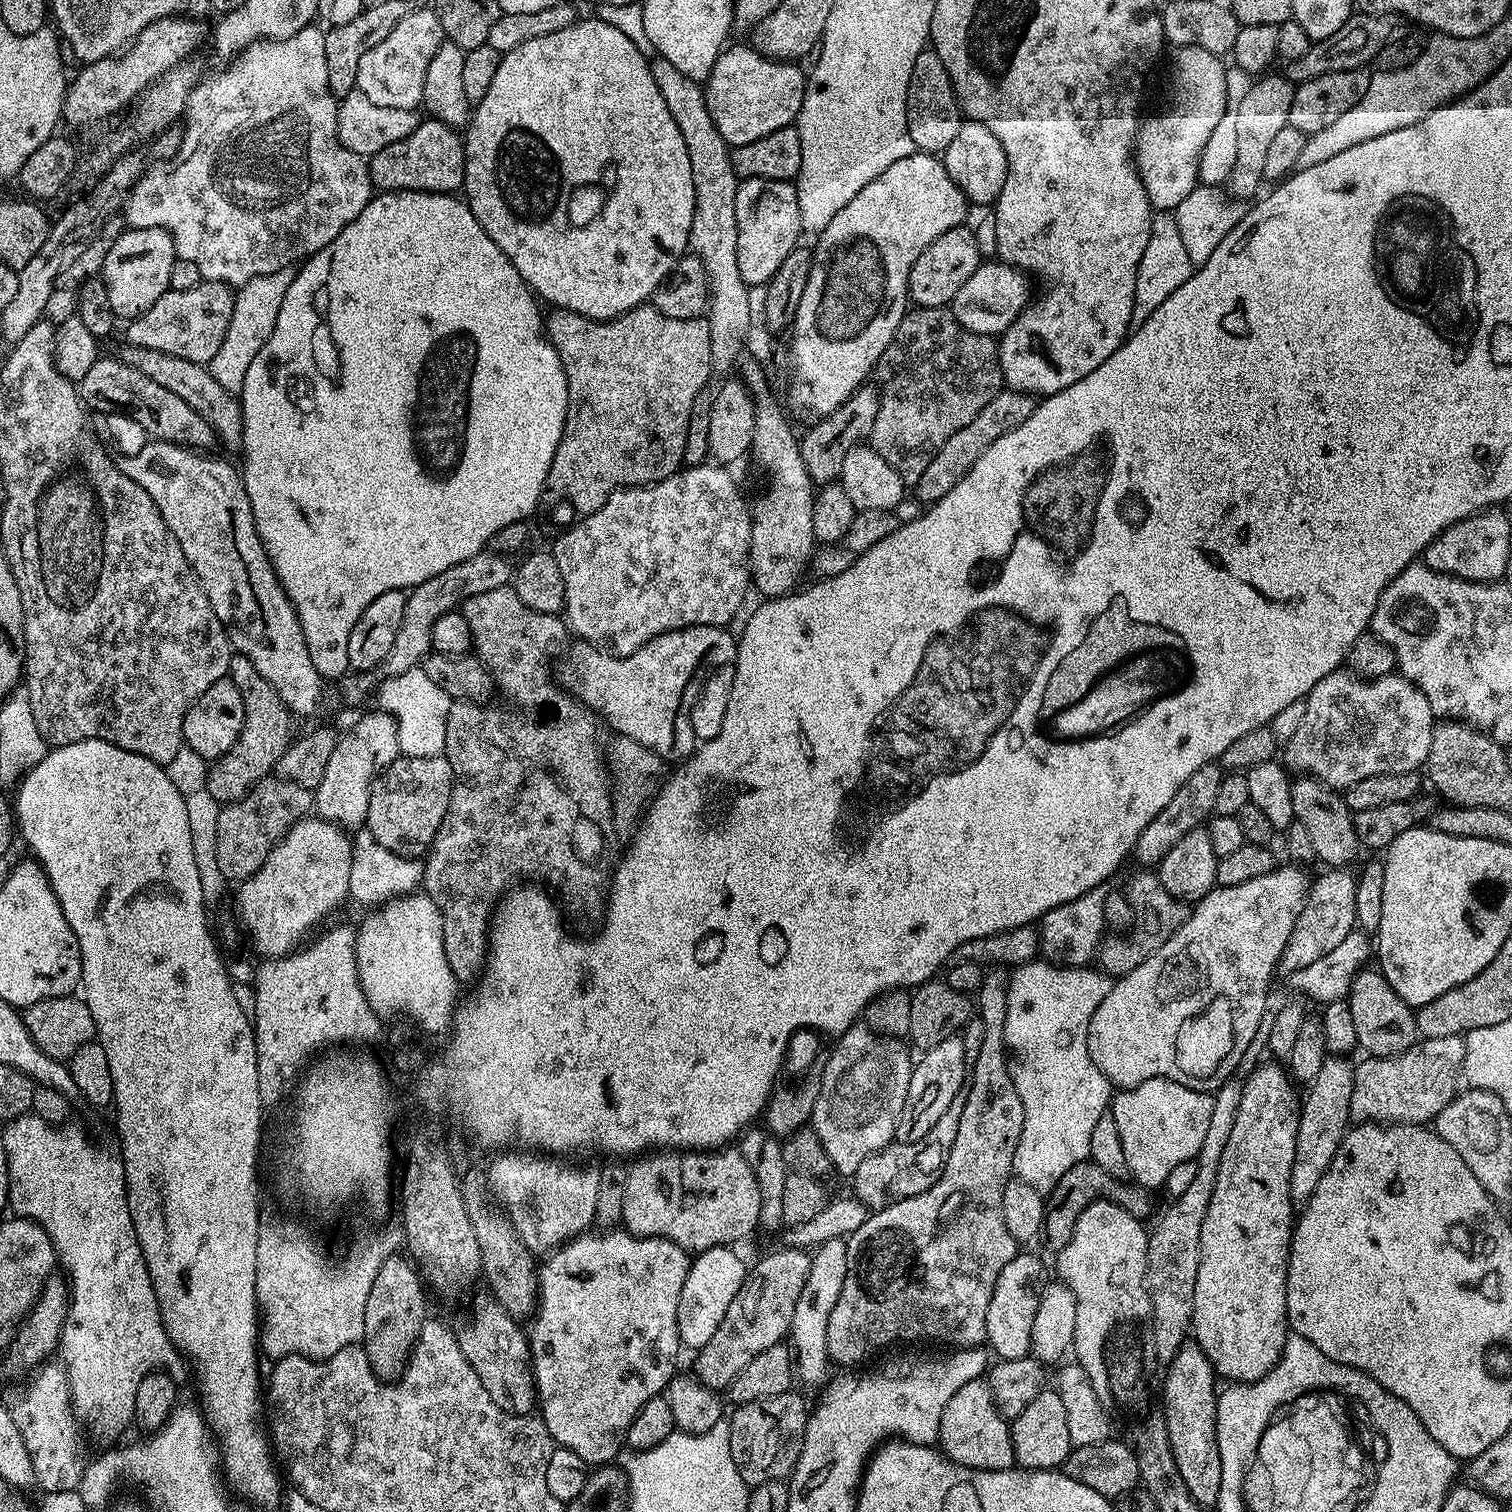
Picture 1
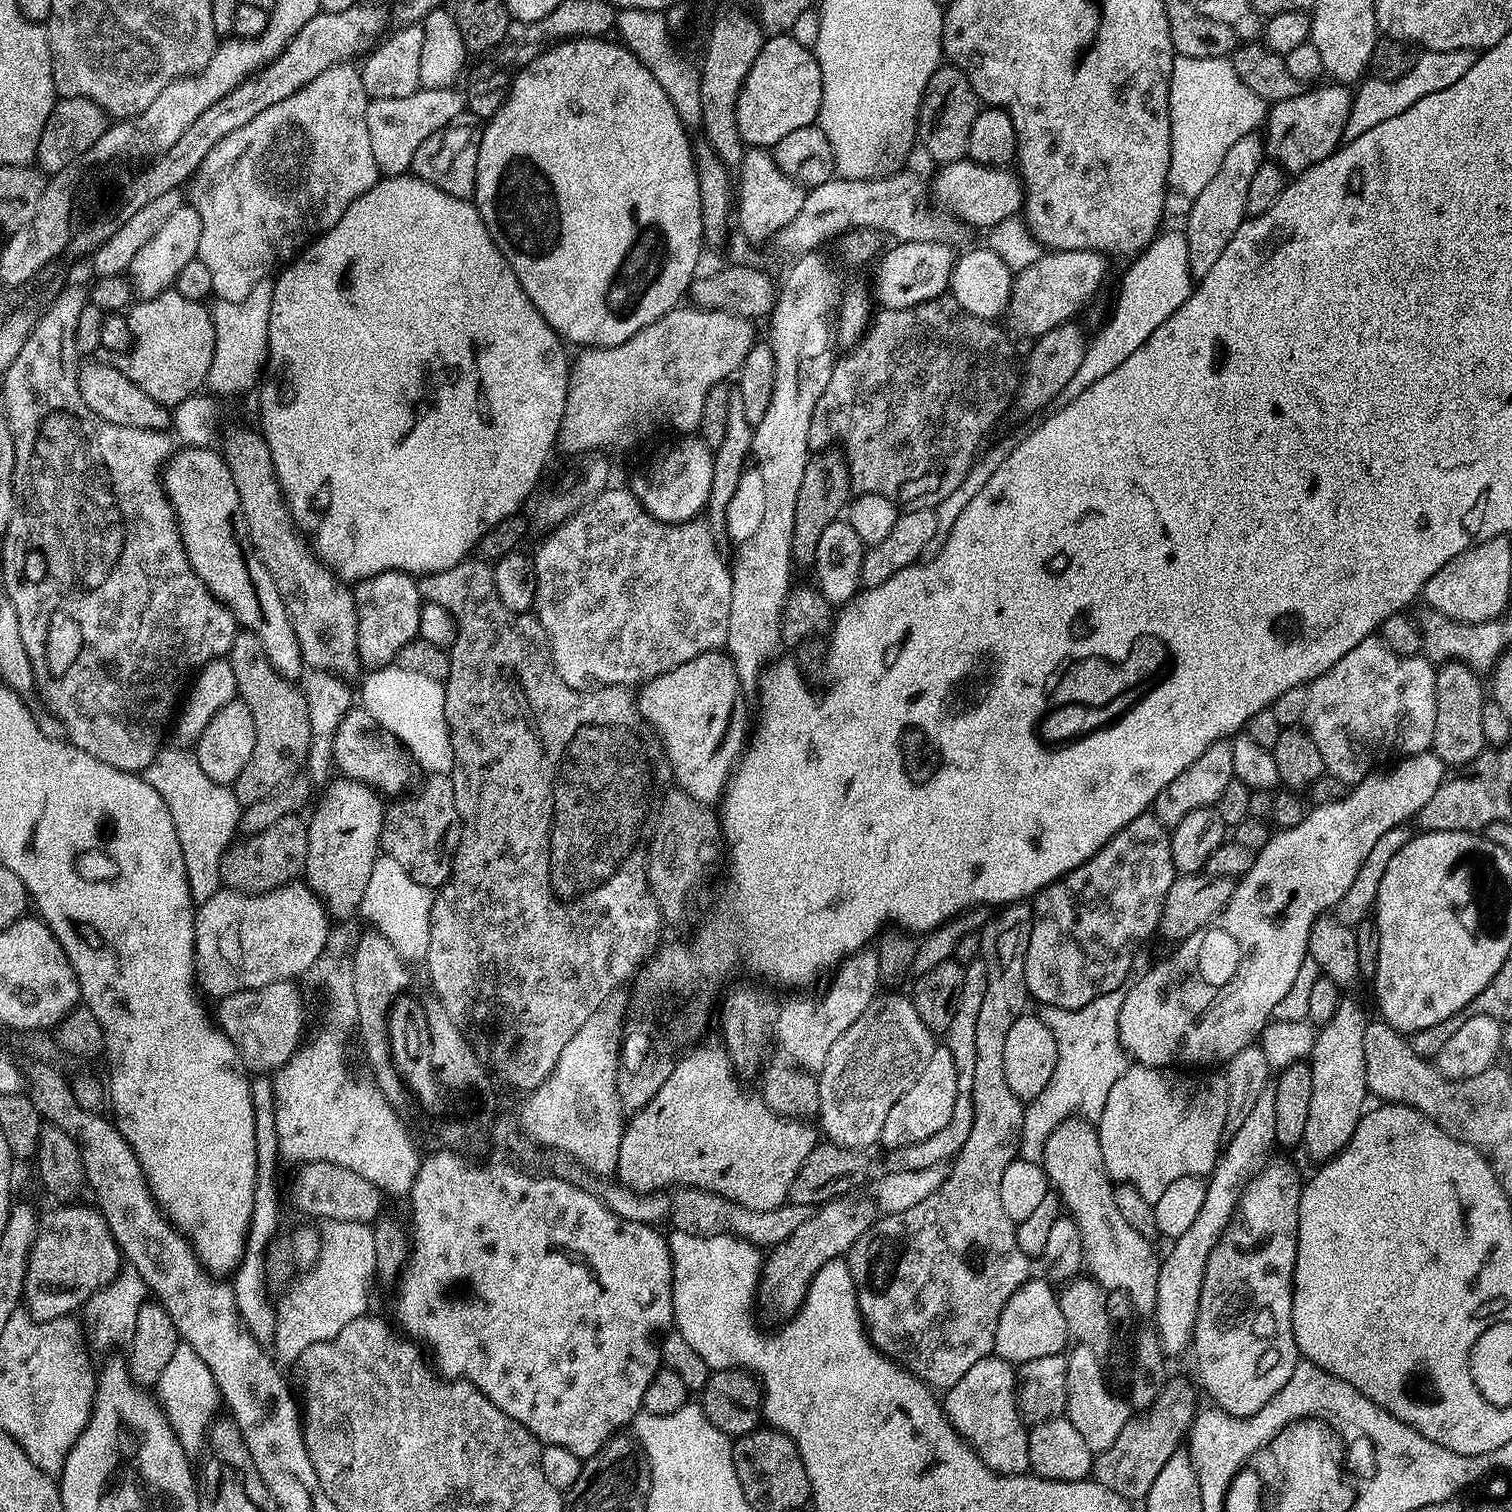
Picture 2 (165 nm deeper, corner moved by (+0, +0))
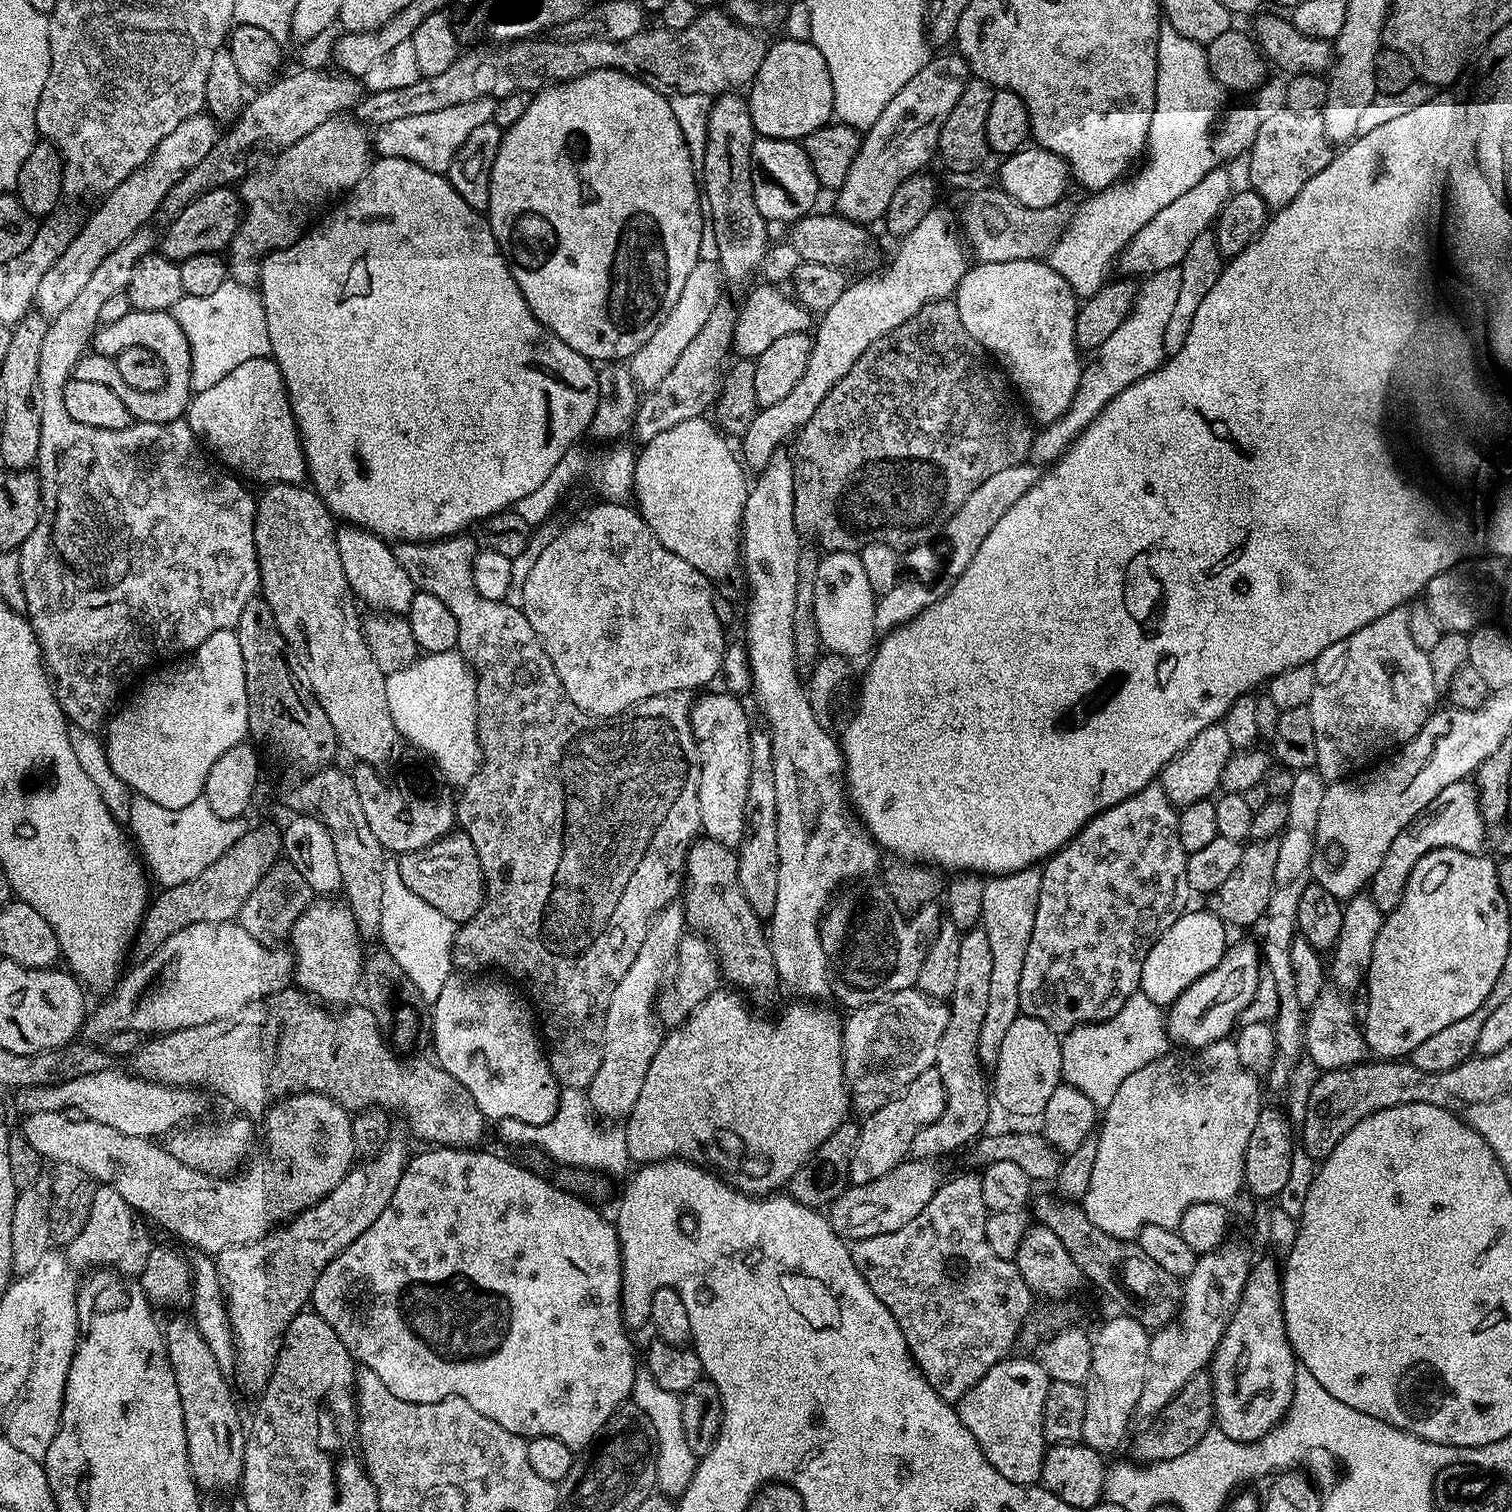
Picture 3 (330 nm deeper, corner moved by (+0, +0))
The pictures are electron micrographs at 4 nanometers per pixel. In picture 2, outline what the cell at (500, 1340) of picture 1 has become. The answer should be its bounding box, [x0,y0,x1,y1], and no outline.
[292,1162,386,1226]

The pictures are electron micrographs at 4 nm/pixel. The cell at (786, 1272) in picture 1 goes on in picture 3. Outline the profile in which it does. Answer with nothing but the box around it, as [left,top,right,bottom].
[831,1158,945,1242]

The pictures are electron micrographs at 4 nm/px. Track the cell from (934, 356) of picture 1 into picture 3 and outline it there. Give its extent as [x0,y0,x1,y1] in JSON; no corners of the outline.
[794,299,1034,553]

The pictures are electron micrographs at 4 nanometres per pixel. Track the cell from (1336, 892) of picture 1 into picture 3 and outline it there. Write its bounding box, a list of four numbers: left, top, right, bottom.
[1370,779,1486,912]

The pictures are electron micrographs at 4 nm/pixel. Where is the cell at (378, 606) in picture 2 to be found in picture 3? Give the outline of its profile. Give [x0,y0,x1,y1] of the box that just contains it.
[336,526,417,614]

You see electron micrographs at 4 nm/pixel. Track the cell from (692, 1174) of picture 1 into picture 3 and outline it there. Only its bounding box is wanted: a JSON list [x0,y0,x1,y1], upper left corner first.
[623,990,850,1198]

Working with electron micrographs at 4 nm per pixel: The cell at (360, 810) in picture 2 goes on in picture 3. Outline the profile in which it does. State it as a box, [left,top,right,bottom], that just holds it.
[290,898,366,1006]

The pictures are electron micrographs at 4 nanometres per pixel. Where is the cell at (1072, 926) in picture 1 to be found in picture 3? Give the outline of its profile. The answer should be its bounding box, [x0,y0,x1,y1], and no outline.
[1020,782,1190,1034]

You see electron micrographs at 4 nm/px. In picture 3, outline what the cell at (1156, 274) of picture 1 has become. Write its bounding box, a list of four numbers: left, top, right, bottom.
[1027,267,1181,466]

